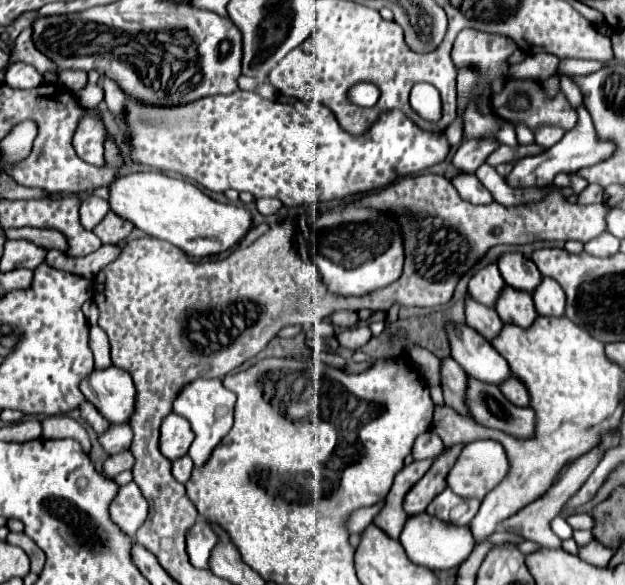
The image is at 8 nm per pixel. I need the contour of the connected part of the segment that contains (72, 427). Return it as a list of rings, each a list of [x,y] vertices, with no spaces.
[[[48,416],[42,420],[44,438],[74,438],[80,446],[90,452],[90,438],[86,428],[70,416]]]

